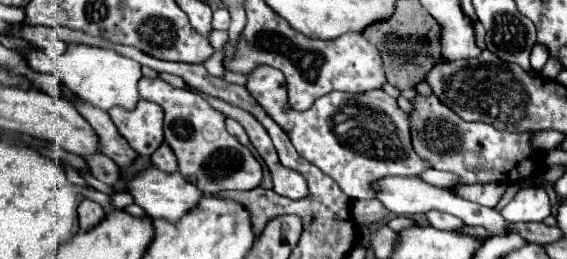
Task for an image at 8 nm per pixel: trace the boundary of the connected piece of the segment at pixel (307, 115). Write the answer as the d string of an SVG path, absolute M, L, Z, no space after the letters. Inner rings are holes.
M259 65L247 75L247 91L287 135L291 133L291 143L297 153L335 179L351 199L375 199L371 187L383 177L417 177L431 169L431 163L419 159L411 147L407 113L381 89L363 95L335 91L323 95L307 111L291 111L291 107L287 107L285 75L279 69Z

